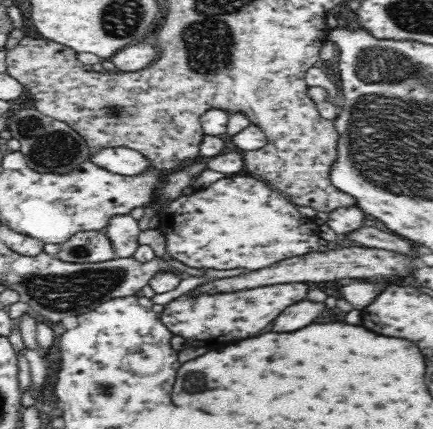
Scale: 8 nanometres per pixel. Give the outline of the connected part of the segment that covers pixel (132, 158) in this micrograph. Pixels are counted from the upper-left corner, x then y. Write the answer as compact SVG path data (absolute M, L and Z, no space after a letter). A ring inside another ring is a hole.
M101 148L89 155L89 161L123 176L135 176L154 166L139 151L128 148Z

